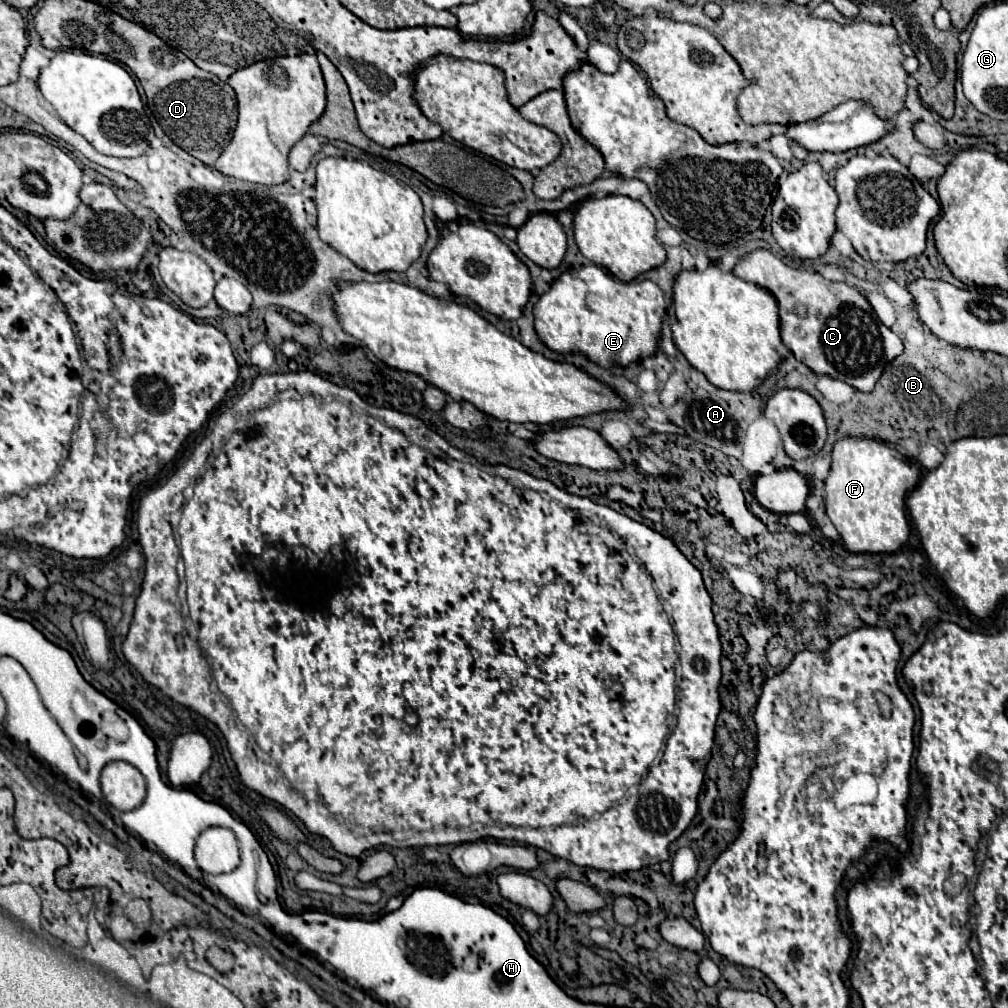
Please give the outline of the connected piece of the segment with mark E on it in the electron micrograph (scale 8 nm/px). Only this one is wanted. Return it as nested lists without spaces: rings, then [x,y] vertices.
[[[581,266],[563,272],[533,306],[535,330],[545,346],[559,354],[579,352],[591,362],[609,368],[653,356],[665,314],[661,288],[651,282],[621,282],[599,266]]]

